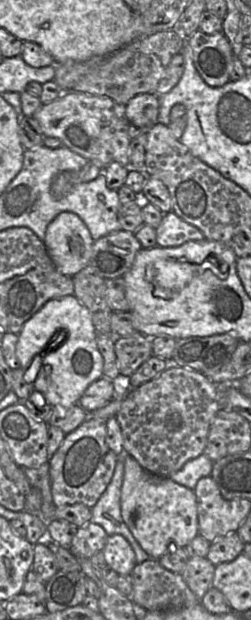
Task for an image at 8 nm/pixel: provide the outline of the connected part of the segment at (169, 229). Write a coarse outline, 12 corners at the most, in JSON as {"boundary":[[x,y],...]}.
{"boundary":[[173,211],[164,213],[155,231],[160,247],[177,247],[205,238]]}

